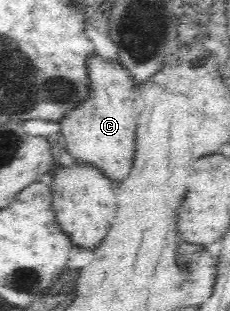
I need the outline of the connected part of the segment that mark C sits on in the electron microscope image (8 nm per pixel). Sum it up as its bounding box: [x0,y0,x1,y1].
[59,52,136,180]

